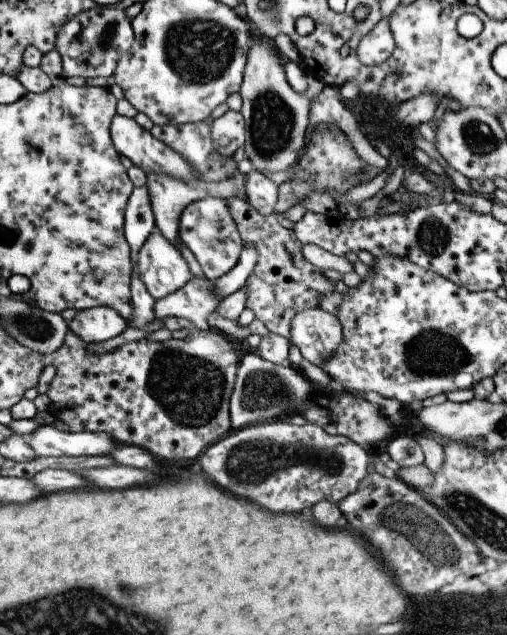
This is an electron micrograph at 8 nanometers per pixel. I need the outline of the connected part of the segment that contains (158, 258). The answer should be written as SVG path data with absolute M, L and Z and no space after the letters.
M156 227L150 236L144 242L144 246L140 248L138 252L138 274L140 274L140 280L143 280L144 286L150 292L150 296L153 296L155 300L160 298L166 298L166 296L180 290L182 286L193 277L188 268L186 259L182 257L179 248L176 248L173 244L170 244L162 233Z

